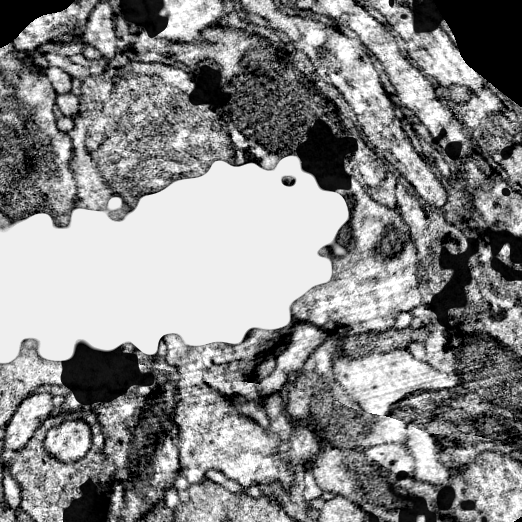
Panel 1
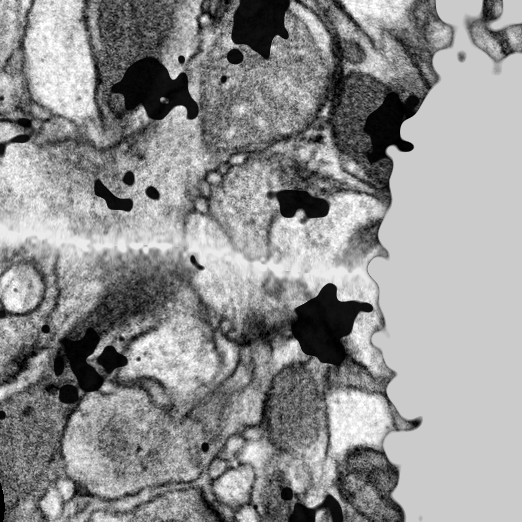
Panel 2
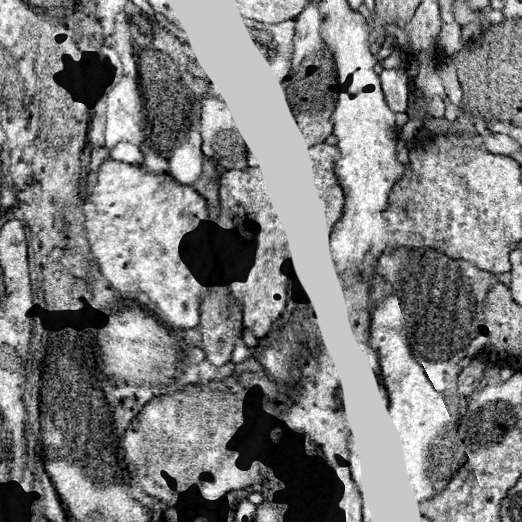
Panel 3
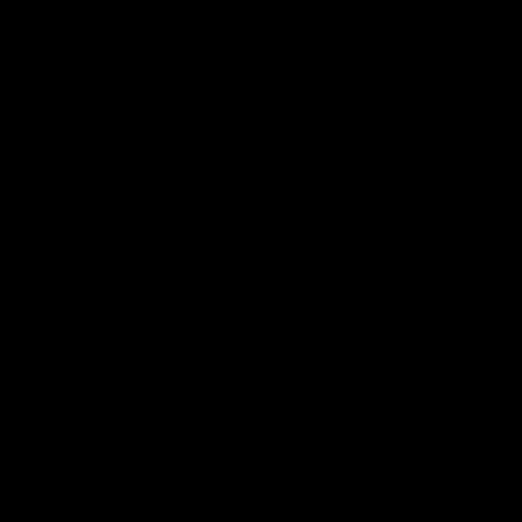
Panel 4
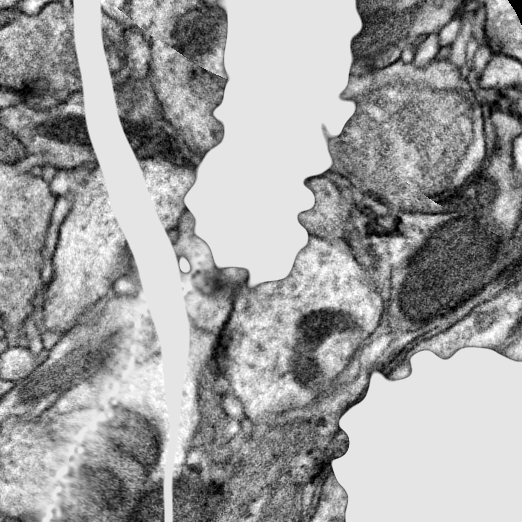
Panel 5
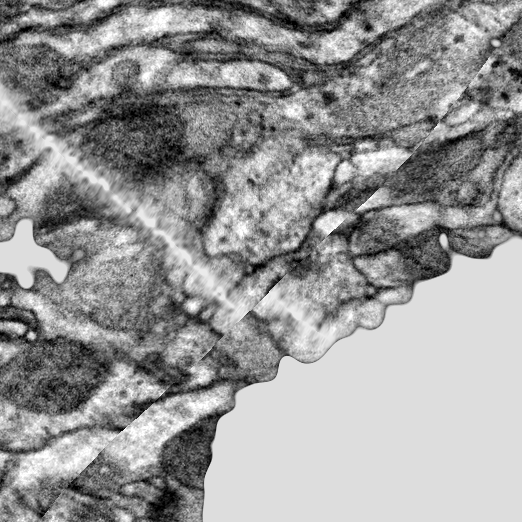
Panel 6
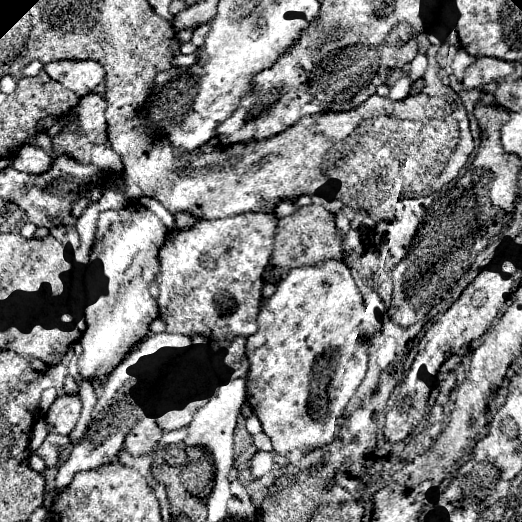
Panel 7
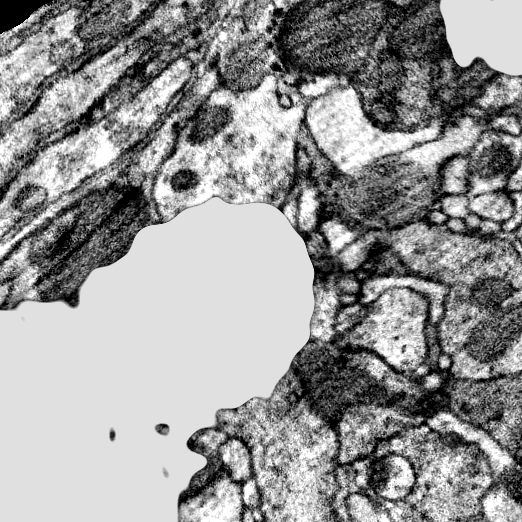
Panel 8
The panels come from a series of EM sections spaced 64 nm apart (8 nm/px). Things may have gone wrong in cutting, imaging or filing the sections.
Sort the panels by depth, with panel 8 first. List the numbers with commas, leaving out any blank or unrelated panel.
8, 2, 1, 5, 7, 6, 3

